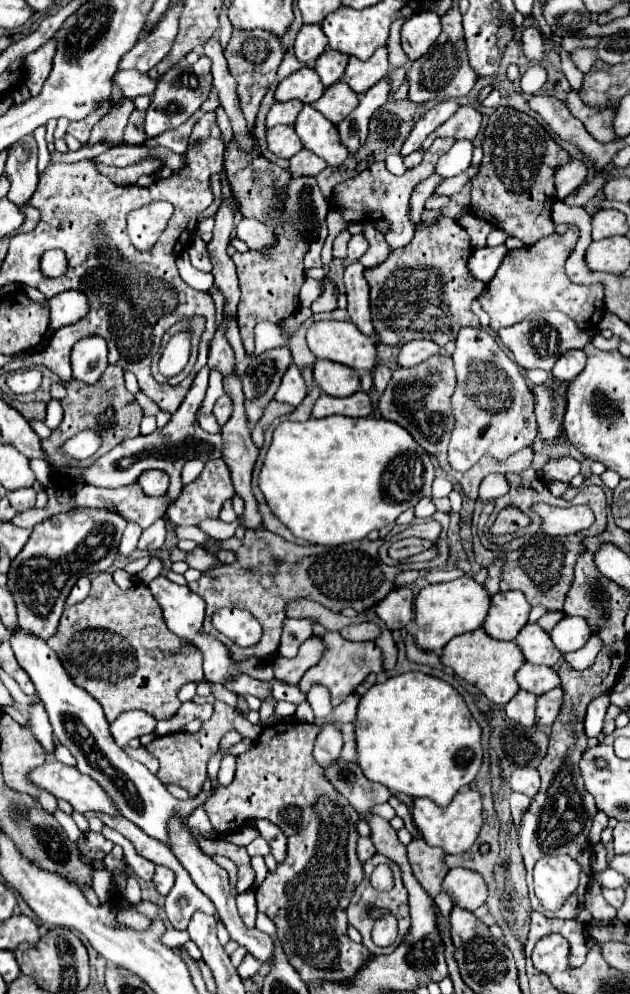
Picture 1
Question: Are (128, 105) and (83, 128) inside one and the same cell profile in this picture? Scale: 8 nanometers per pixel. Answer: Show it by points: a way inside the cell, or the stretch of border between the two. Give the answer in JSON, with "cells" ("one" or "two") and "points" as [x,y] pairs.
{"cells":"two","points":[[87,145],[94,126],[104,117],[104,114],[108,113],[111,101]]}

